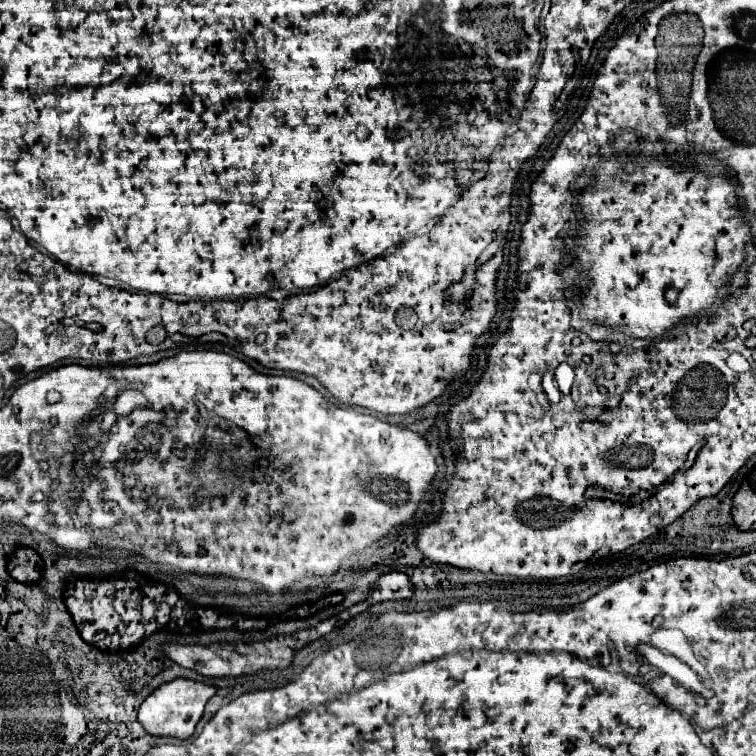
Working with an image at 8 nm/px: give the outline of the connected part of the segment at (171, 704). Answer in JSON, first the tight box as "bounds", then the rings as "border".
{"bounds":[138,678,216,740],"border":[[[186,678],[166,682],[160,688],[156,688],[142,702],[140,712],[138,712],[138,722],[152,736],[170,736],[170,738],[178,738],[178,740],[188,740],[194,734],[196,724],[204,714],[206,702],[214,694],[216,694],[216,688],[202,684],[202,682],[194,682],[194,680],[186,680]]]}

